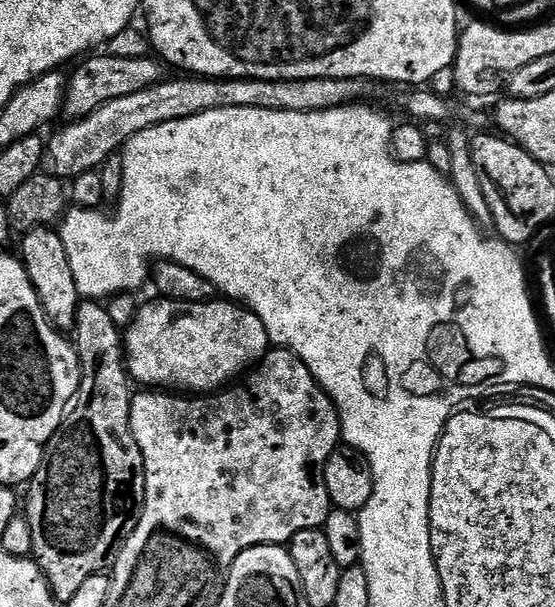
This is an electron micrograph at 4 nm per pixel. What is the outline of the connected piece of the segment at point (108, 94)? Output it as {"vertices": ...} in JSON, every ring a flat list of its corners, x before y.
{"vertices":[[92,54,83,62,77,63,71,69,68,88,64,91,63,115,69,121,75,122,86,118,90,114,94,114,94,110,98,110,102,106,106,106,110,102,114,102,114,98,126,98,130,94,138,94,147,88,153,88,156,84,161,83,160,68,162,64,159,59,148,56,96,56,100,54]]}

